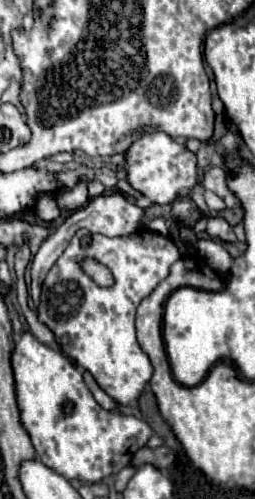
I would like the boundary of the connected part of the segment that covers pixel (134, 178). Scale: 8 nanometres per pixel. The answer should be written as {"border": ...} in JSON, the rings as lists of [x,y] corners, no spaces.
{"border":[[[163,131],[143,133],[137,141],[133,141],[133,145],[125,151],[125,171],[129,185],[159,205],[173,203],[183,189],[191,189],[199,183],[197,155]]]}

